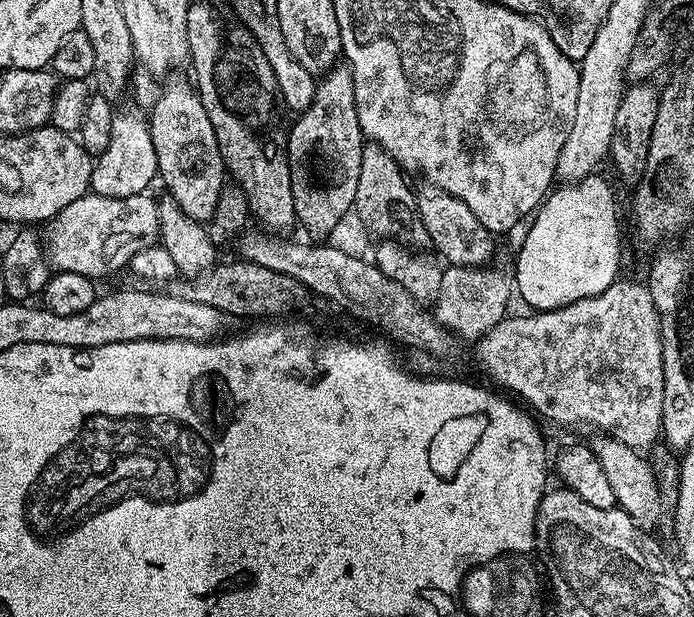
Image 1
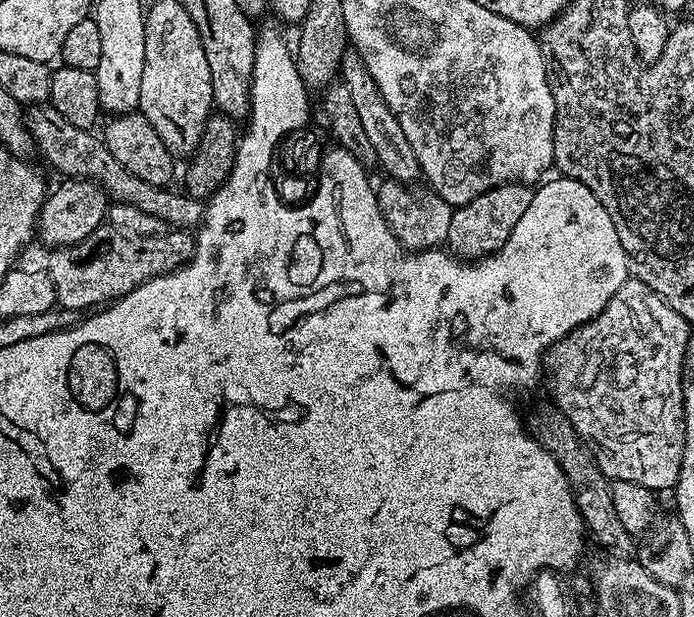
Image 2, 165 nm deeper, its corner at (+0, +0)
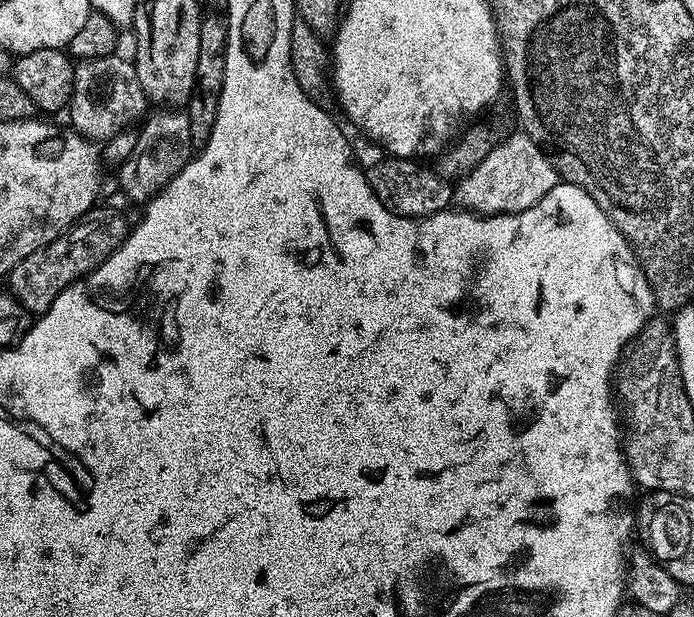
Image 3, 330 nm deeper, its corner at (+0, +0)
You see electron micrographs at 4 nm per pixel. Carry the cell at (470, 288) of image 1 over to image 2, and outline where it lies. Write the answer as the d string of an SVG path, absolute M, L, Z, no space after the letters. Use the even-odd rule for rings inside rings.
M509 182L499 184L497 188L478 194L478 198L459 205L450 218L447 247L461 258L479 258L499 252L506 238L510 238L514 226L518 226L518 218L526 214L526 206L530 206L532 194L533 189L529 185Z

